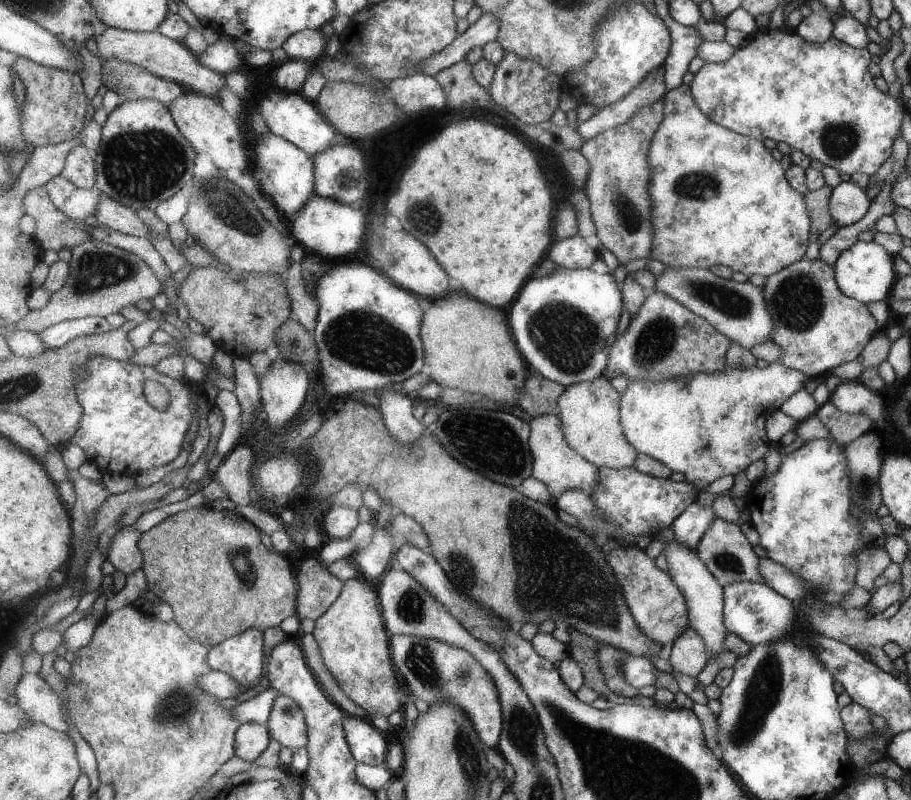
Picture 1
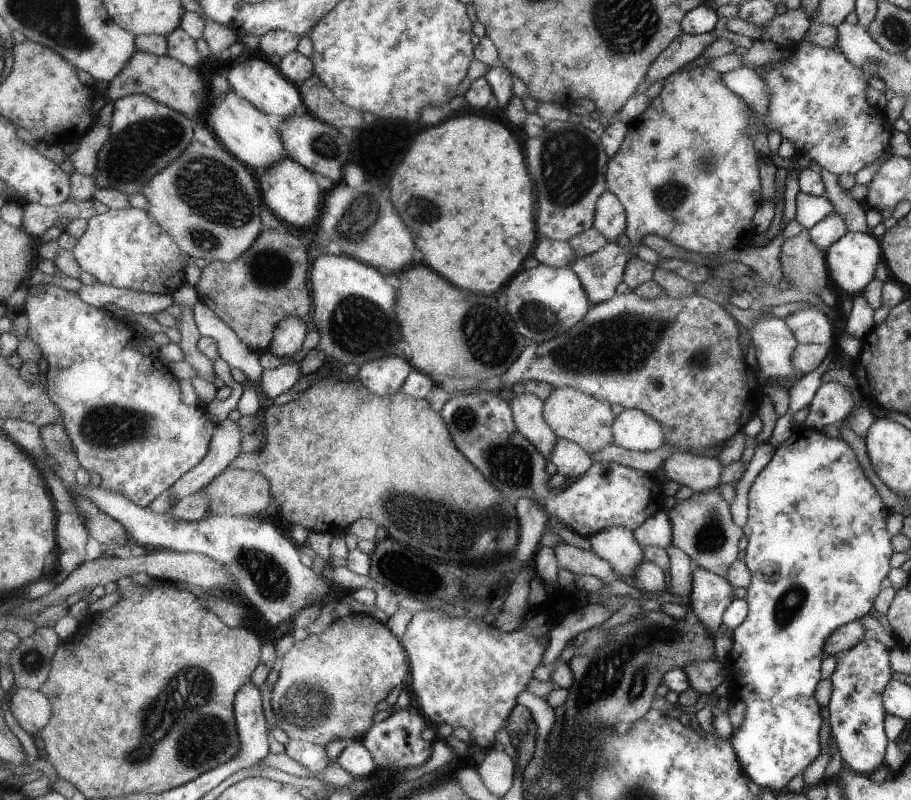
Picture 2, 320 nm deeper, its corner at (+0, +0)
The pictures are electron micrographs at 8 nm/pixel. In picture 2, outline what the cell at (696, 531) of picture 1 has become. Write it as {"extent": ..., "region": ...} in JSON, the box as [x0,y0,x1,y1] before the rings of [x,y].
{"extent":[689,566,734,641],"region":[[[699,566],[694,567],[693,576],[694,585],[689,605],[715,641],[716,632],[723,623],[725,608],[734,599],[734,588],[725,577]]]}

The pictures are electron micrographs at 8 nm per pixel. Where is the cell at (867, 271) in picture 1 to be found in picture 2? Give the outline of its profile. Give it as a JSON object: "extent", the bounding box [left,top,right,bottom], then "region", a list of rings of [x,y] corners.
{"extent":[824,231,881,294],"region":[[[845,231],[824,250],[830,283],[845,294],[861,294],[863,288],[875,276],[875,264],[881,260],[879,240],[872,233]]]}

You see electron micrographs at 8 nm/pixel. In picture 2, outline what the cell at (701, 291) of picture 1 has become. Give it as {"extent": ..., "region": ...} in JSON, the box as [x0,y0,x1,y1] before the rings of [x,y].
{"extent":[746,316,802,381],"region":[[[763,316],[746,334],[755,347],[755,360],[763,379],[796,381],[802,377],[790,361],[798,342],[785,320]]]}

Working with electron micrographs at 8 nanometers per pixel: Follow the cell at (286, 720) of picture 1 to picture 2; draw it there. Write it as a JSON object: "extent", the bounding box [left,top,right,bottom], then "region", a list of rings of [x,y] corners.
{"extent":[270,612,411,747],"region":[[[355,612],[337,618],[323,634],[309,634],[302,641],[296,641],[282,659],[283,666],[270,699],[277,726],[291,739],[324,747],[337,739],[347,739],[349,742],[363,740],[374,725],[373,718],[382,706],[381,701],[389,696],[395,686],[407,685],[411,671],[408,654],[387,623],[376,620],[370,614]]]}

